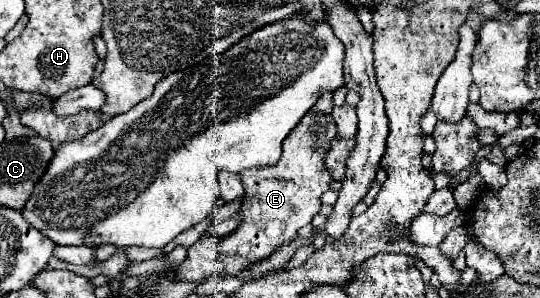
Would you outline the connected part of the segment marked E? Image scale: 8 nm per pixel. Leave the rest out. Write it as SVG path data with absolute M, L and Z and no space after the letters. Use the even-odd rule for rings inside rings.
M317 102L315 110L307 114L307 120L303 118L301 124L297 124L297 128L293 128L293 132L285 138L283 156L271 168L271 172L263 172L261 168L241 172L241 182L245 188L245 198L241 204L241 224L225 238L201 236L187 250L187 258L173 268L173 280L197 282L219 272L237 274L243 268L251 268L267 260L283 244L295 240L299 228L311 224L313 216L307 214L319 210L319 198L325 190L331 188L333 182L331 170L325 168L325 156L327 146L331 148L331 140L337 136L337 124L329 118L331 106L321 106L321 102Z

